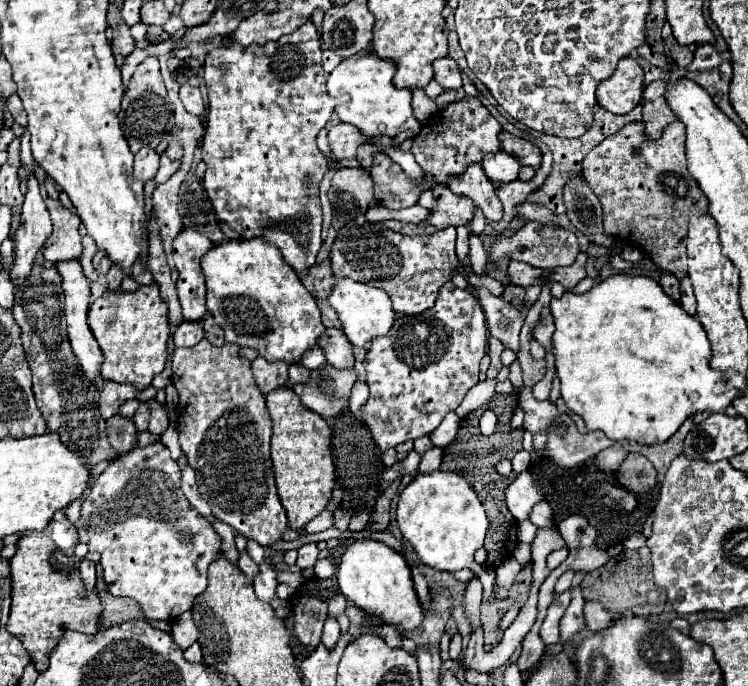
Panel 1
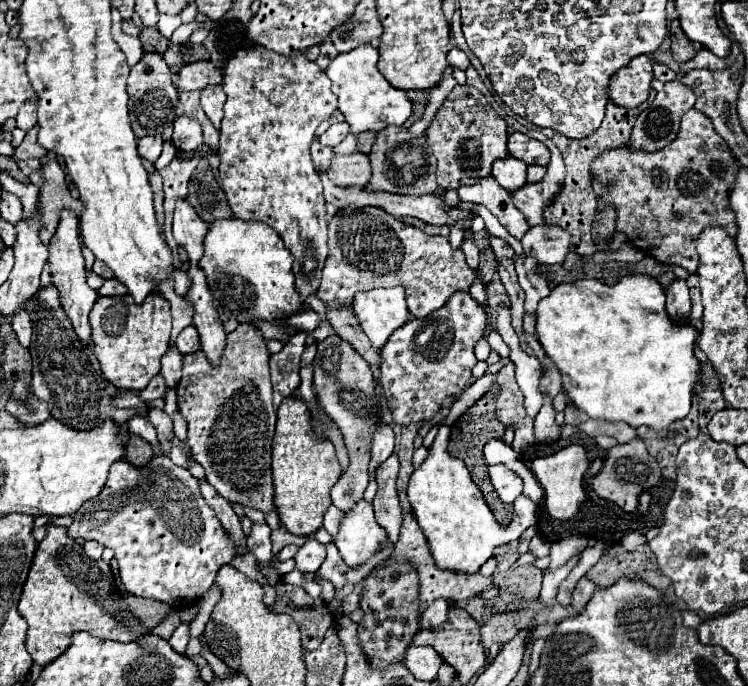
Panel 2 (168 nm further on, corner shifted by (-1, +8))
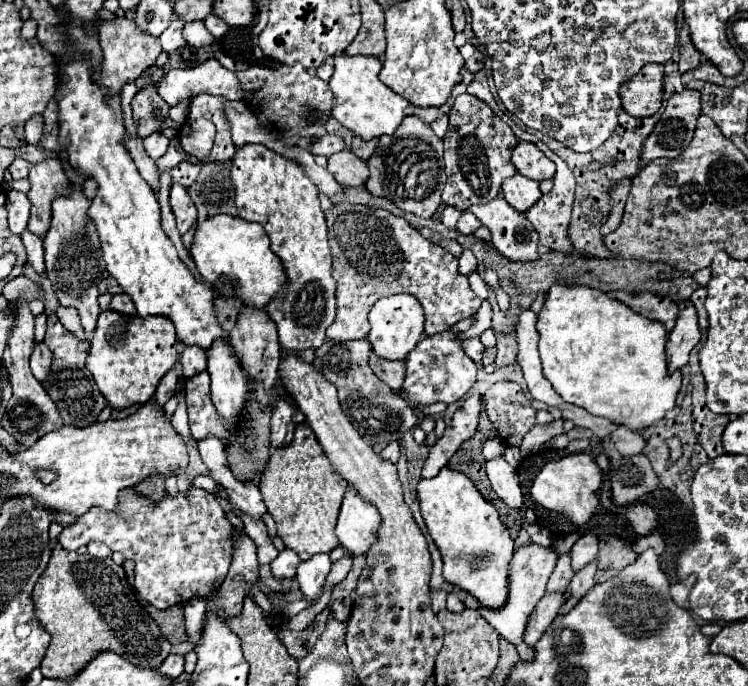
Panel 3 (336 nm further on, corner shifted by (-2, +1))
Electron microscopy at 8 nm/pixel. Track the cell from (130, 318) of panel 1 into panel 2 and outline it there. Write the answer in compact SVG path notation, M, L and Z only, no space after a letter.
M159 291L149 293L141 305L137 305L129 293L123 297L99 297L89 313L89 323L103 377L115 387L141 391L159 375L161 357L169 349L171 337L171 307Z

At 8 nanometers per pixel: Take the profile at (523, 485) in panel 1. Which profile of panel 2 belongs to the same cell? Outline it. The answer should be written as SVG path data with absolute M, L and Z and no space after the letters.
M503 465L489 467L489 477L503 503L513 503L521 495L523 479L519 475L515 475L513 471L509 471L507 467L503 467Z

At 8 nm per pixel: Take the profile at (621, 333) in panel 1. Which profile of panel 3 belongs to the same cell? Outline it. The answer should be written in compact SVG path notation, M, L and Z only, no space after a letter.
M554 284L546 292L544 308L538 312L538 350L542 356L544 376L552 382L554 390L564 402L580 406L594 416L608 418L632 430L652 426L662 420L676 404L676 396L682 384L680 372L670 374L666 370L664 344L666 334L660 322L648 322L644 316L632 312L620 300L586 286Z

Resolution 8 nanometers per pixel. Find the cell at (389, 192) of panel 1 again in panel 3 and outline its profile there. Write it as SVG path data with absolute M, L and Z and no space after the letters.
M406 116L396 134L380 138L376 152L368 160L370 178L366 188L374 196L388 198L400 210L412 212L420 218L432 218L442 204L440 194L446 178L442 154L442 140L432 132L432 128L414 116Z

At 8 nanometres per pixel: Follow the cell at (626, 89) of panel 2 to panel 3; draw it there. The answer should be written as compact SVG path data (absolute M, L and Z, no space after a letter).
M648 64L626 82L622 90L622 108L636 116L646 118L654 116L662 106L664 94L664 66L662 64Z

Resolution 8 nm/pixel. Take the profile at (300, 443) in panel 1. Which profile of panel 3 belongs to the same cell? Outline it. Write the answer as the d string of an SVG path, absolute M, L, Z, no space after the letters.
M298 424L292 444L280 450L280 454L270 454L270 460L262 470L258 488L264 496L268 512L278 524L278 536L282 538L286 548L296 550L302 560L308 560L310 556L320 552L328 554L340 546L334 528L348 482L330 466L308 424Z

